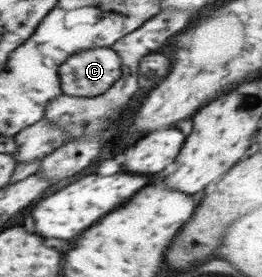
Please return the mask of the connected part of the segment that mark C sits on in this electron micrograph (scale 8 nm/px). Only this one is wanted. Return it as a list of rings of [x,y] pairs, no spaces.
[[[105,47],[81,51],[59,67],[59,77],[65,94],[95,97],[121,77],[121,57]]]

